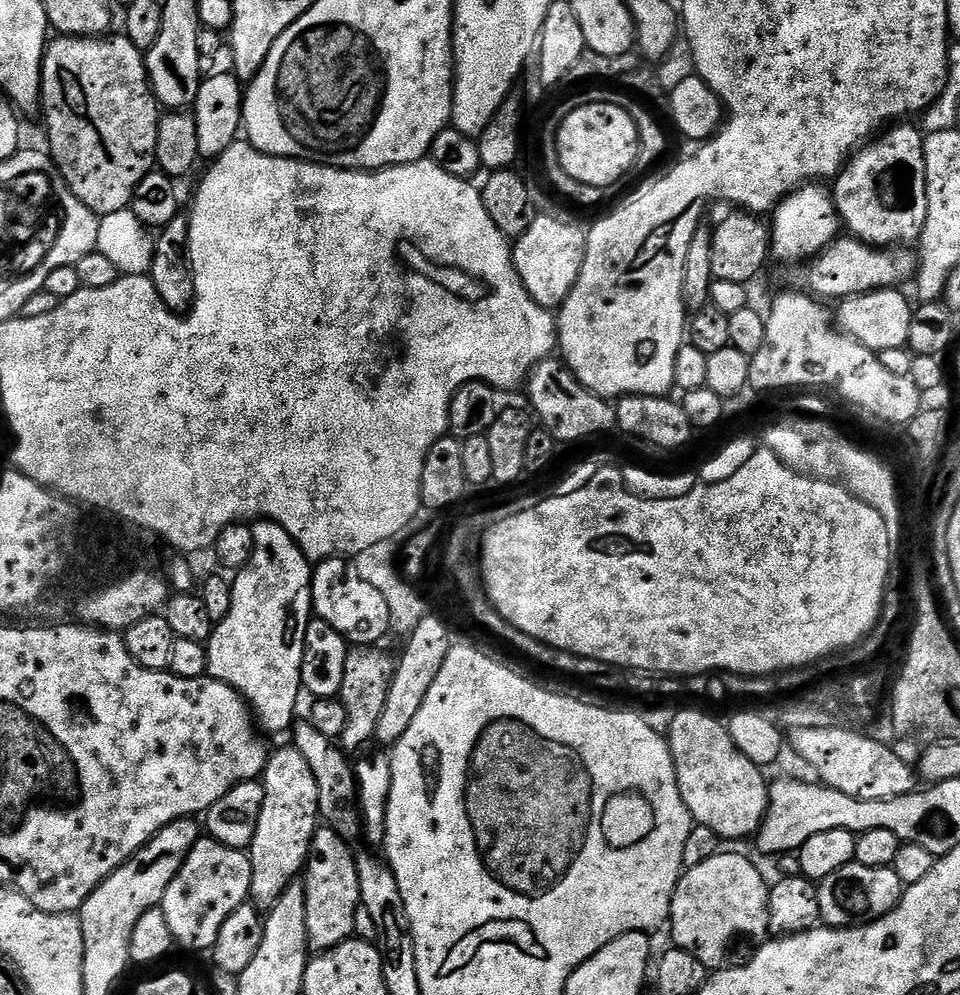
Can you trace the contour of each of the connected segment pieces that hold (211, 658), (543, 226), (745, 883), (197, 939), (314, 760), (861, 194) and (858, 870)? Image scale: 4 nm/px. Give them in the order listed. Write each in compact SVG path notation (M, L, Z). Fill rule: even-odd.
M259 519L251 525L252 533L254 534L254 554L250 554L250 562L246 562L244 568L239 569L235 573L236 580L231 581L232 585L232 601L230 602L230 610L226 614L226 618L222 618L212 629L212 636L206 645L208 649L208 671L207 675L212 679L229 684L236 692L243 696L248 707L251 708L255 723L258 725L259 731L264 734L268 732L284 732L287 733L293 727L296 714L296 703L302 697L302 654L304 653L304 643L306 642L306 626L309 620L313 619L313 606L311 596L311 582L313 565L310 563L307 556L297 544L294 538L290 538L290 534L286 534L286 530L282 530L282 526L278 526L272 520Z
M540 215L530 222L530 230L514 241L512 261L518 270L518 278L522 278L522 286L526 286L530 298L534 298L538 306L556 310L564 303L570 290L574 290L574 282L578 282L587 245L588 237L583 227L580 229L556 216Z
M721 850L716 853L715 856L706 858L706 862L698 862L698 866L687 869L681 875L680 880L676 883L676 889L672 895L672 915L670 917L670 929L672 928L672 940L671 943L677 948L686 950L690 954L694 954L694 958L698 958L698 962L702 962L702 966L706 966L709 970L716 970L725 963L724 960L728 956L728 947L732 944L732 939L735 936L764 936L769 935L768 931L768 890L770 884L769 881L764 881L764 876L747 860L744 856L739 856L736 852L727 852L727 850Z
M201 838L190 850L186 862L182 862L182 870L166 886L163 910L166 914L166 926L170 926L170 934L177 945L189 948L192 952L207 953L218 942L218 930L222 930L222 922L238 910L249 899L252 891L252 857L247 851L231 848L211 838Z
M310 722L297 723L291 729L294 747L310 762L310 770L314 770L314 782L318 782L319 819L327 827L335 830L340 837L349 842L360 840L362 836L361 812L357 804L356 774L343 748L337 741L326 738L326 734L318 734Z
M900 122L877 135L863 145L835 177L836 188L833 187L831 193L841 225L864 244L877 248L912 246L924 232L927 210L926 136L912 124L915 123Z
M855 862L847 864L842 866L842 870L834 870L834 874L819 881L820 919L830 928L858 928L869 924L896 908L905 887L892 867L862 866Z

